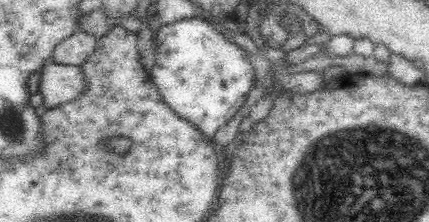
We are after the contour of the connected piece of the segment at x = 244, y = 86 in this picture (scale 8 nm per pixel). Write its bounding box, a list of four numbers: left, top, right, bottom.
[148,19,257,140]

